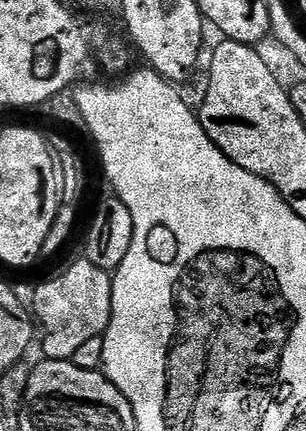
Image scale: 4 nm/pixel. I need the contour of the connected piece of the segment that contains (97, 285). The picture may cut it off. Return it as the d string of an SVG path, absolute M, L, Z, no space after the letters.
M80 257L77 263L70 264L61 275L46 280L33 293L32 307L39 330L40 327L44 330L43 358L71 361L85 341L108 330L108 323L112 320L112 275L98 269L98 265L88 258Z

